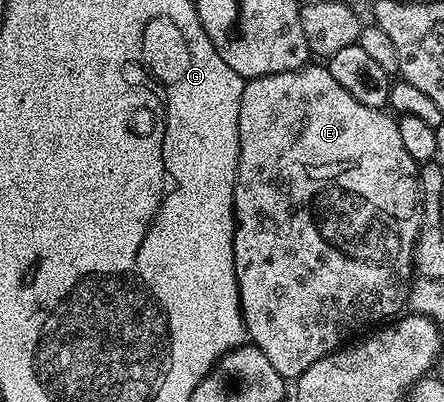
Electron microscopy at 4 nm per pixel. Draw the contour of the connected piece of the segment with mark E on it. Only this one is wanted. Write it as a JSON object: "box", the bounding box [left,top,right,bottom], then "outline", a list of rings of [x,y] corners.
{"box":[233,65,421,381],"outline":[[[306,65],[300,67],[297,71],[264,75],[258,79],[248,80],[243,89],[243,101],[239,101],[239,165],[237,166],[235,197],[233,198],[233,221],[236,223],[237,228],[233,234],[233,260],[235,261],[235,277],[237,278],[237,288],[239,289],[239,301],[241,302],[241,316],[245,322],[245,334],[251,340],[252,346],[258,347],[262,351],[267,357],[267,361],[271,361],[271,366],[275,369],[275,373],[279,373],[286,381],[297,380],[304,371],[311,369],[311,365],[315,365],[315,361],[319,361],[325,355],[329,355],[332,351],[337,350],[338,347],[348,340],[345,338],[348,335],[355,334],[360,327],[365,327],[368,323],[377,325],[382,321],[392,320],[406,310],[409,302],[411,280],[415,275],[413,269],[413,246],[421,228],[419,165],[411,157],[411,153],[407,153],[407,149],[403,149],[403,141],[399,137],[399,129],[397,128],[397,119],[384,110],[376,111],[375,109],[367,109],[367,105],[359,105],[359,101],[355,101],[355,97],[351,97],[351,93],[347,93],[347,89],[342,89],[339,81],[335,81],[335,77],[331,77],[328,66],[313,66]]]}

